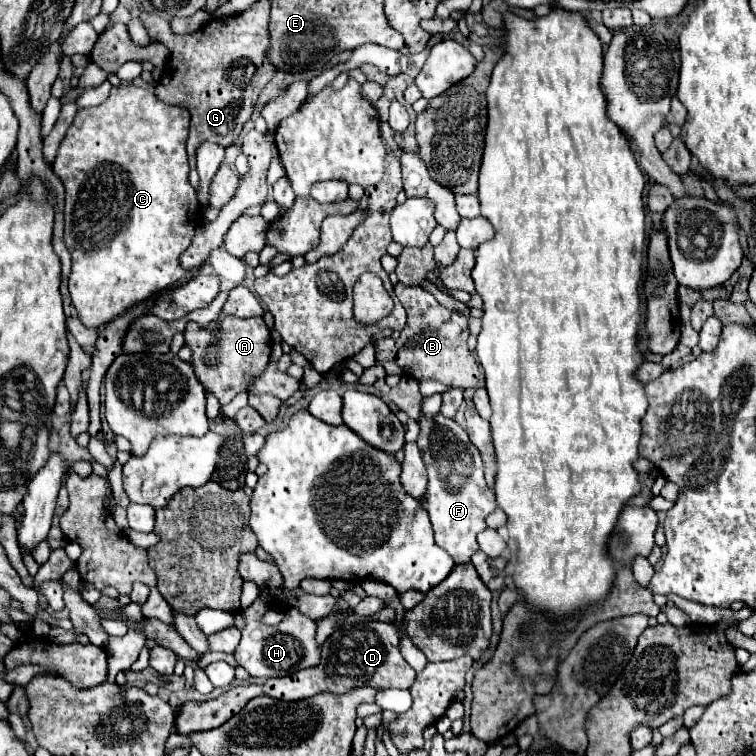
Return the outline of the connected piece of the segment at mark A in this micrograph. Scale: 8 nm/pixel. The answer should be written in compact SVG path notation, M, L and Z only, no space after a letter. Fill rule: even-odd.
M227 316L221 322L219 336L205 330L194 322L189 322L184 332L185 344L192 351L190 363L195 367L195 374L205 386L207 392L215 394L219 402L225 406L231 402L231 398L243 390L247 390L247 382L243 386L243 378L249 374L261 374L267 366L269 354L271 354L271 334L265 326L263 318L235 318ZM203 360L203 362L201 362ZM205 368L205 370L201 370Z

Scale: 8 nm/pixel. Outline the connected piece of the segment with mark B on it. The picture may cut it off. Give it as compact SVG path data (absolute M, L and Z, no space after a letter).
M395 284L397 298L407 310L407 324L397 340L381 338L377 342L377 358L379 360L393 360L403 372L417 382L421 380L435 380L455 388L475 388L481 376L481 366L467 350L469 326L467 314L459 310L449 310L439 304L439 300L421 286L405 286Z

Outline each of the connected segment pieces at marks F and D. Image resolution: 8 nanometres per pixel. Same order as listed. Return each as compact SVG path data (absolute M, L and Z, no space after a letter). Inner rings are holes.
M437 414L427 418L419 416L419 438L423 462L427 466L429 484L421 498L421 506L429 512L435 544L451 554L455 564L465 564L479 550L475 536L485 530L485 516L495 510L495 494L483 478L483 462L479 450L471 444L467 432L451 418Z
M359 620L335 628L335 632L321 646L321 662L315 668L305 668L283 678L269 678L263 684L263 690L271 698L293 702L311 698L319 692L345 694L357 686L409 688L415 680L415 674L417 672L399 652L399 632L393 624L379 620Z

